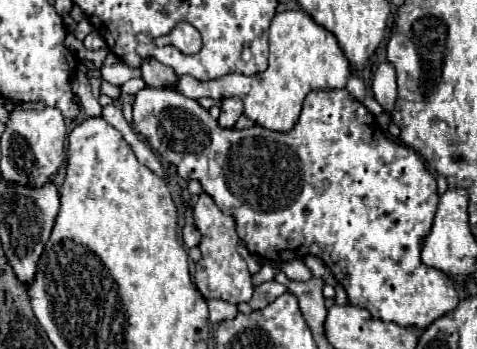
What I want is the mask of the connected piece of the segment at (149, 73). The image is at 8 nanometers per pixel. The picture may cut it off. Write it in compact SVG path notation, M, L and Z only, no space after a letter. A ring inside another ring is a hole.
M156 59L146 61L140 67L140 71L142 71L142 79L146 81L148 87L156 87L156 89L164 89L164 87L166 89L176 89L176 85L178 85L178 75L170 67L158 63Z

